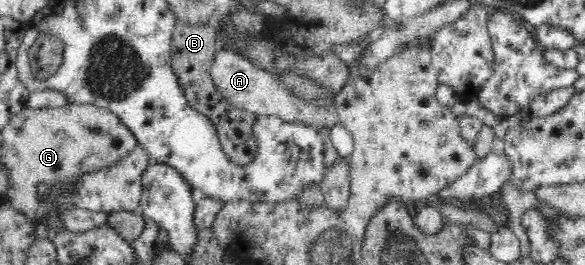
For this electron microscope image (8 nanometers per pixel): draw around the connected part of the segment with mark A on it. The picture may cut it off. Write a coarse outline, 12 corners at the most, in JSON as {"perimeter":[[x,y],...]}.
{"perimeter":[[218,49],[221,97],[253,114],[315,126],[339,122],[333,103],[290,95],[269,71]]}

